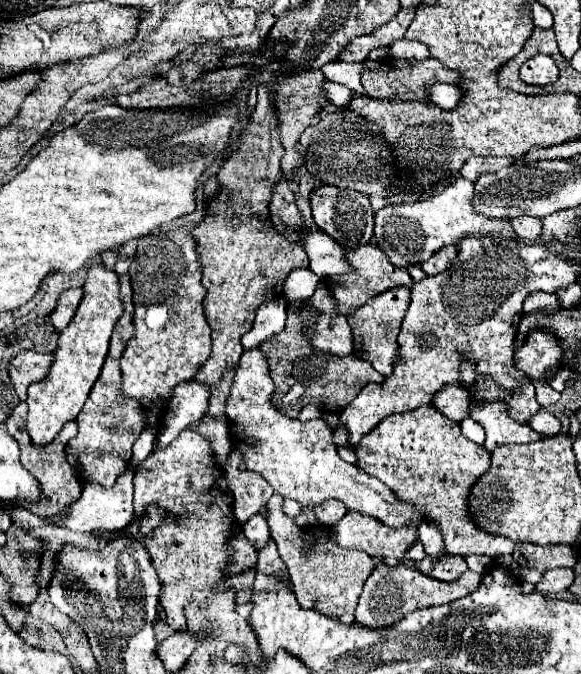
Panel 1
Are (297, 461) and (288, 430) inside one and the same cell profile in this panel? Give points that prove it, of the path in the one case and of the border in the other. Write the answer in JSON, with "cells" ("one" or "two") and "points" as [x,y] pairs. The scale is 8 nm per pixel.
{"cells":"one","points":[[290,446]]}

